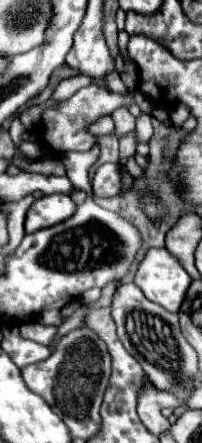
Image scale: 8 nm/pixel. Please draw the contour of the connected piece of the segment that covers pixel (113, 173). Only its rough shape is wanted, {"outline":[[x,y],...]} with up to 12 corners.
{"outline":[[115,162],[97,168],[93,196],[117,196],[121,174]]}

